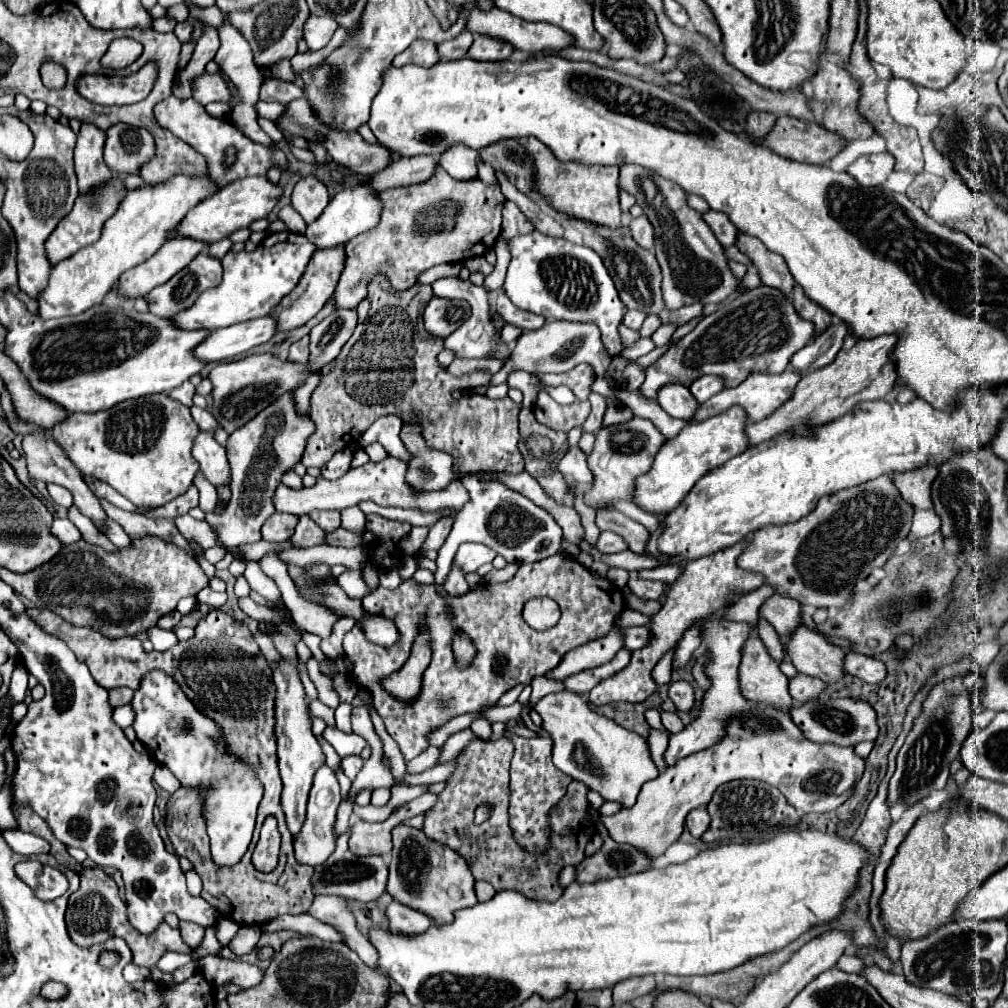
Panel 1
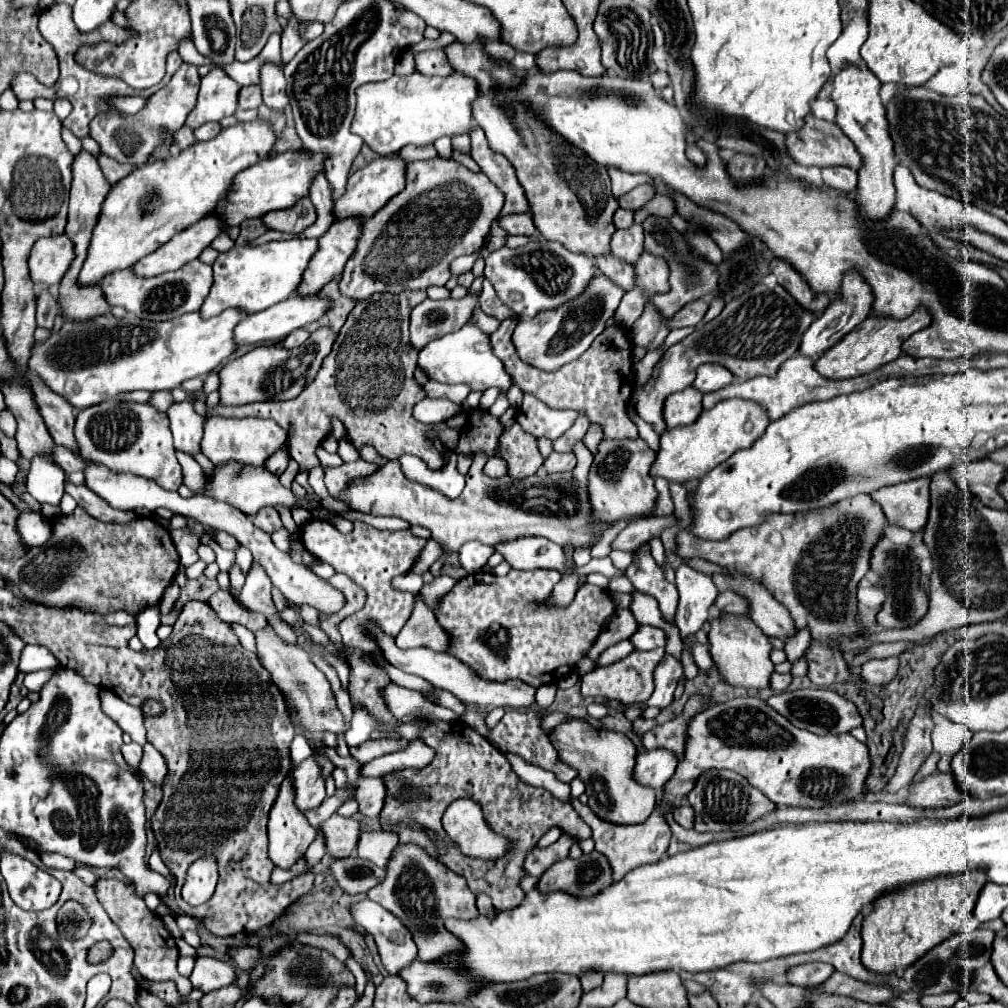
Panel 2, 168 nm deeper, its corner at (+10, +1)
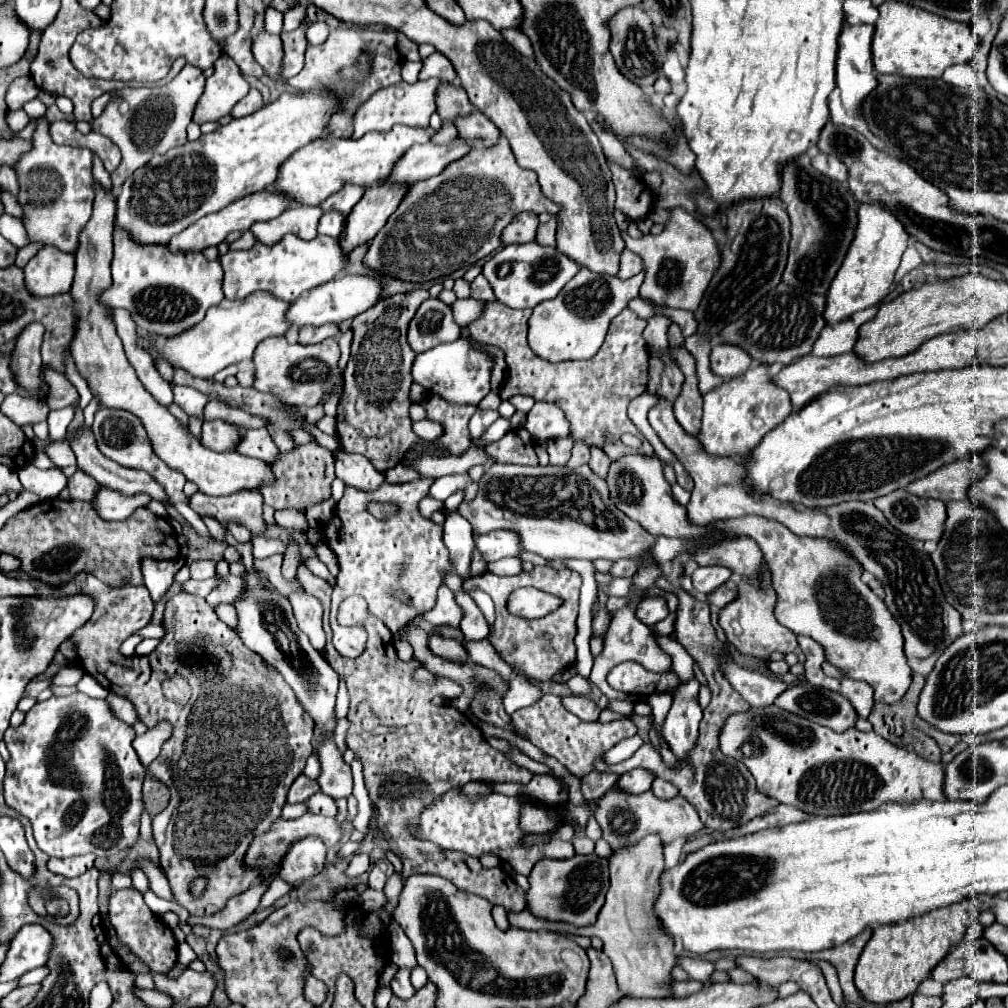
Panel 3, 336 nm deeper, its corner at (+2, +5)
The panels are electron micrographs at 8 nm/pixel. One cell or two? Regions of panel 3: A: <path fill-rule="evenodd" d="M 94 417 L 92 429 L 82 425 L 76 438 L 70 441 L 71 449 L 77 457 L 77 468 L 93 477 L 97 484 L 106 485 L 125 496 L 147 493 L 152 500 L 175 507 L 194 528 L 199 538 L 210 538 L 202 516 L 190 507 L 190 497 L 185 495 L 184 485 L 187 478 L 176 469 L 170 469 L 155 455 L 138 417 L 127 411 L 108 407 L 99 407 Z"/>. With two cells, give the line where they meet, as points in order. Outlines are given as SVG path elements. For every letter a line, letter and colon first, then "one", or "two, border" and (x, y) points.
A: two, border (91, 429), (96, 446), (102, 454), (122, 466), (144, 470), (161, 487), (169, 503)

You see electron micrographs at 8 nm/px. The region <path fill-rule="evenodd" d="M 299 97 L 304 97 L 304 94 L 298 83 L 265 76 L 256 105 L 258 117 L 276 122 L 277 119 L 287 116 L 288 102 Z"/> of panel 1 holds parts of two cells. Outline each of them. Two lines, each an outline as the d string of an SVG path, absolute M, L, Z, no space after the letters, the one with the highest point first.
M265 76L261 85L259 101L288 103L304 97L303 89L296 82L286 82L275 77Z
M257 101L256 109L258 117L263 117L275 122L277 119L287 116L289 112L288 103L281 103L277 101Z

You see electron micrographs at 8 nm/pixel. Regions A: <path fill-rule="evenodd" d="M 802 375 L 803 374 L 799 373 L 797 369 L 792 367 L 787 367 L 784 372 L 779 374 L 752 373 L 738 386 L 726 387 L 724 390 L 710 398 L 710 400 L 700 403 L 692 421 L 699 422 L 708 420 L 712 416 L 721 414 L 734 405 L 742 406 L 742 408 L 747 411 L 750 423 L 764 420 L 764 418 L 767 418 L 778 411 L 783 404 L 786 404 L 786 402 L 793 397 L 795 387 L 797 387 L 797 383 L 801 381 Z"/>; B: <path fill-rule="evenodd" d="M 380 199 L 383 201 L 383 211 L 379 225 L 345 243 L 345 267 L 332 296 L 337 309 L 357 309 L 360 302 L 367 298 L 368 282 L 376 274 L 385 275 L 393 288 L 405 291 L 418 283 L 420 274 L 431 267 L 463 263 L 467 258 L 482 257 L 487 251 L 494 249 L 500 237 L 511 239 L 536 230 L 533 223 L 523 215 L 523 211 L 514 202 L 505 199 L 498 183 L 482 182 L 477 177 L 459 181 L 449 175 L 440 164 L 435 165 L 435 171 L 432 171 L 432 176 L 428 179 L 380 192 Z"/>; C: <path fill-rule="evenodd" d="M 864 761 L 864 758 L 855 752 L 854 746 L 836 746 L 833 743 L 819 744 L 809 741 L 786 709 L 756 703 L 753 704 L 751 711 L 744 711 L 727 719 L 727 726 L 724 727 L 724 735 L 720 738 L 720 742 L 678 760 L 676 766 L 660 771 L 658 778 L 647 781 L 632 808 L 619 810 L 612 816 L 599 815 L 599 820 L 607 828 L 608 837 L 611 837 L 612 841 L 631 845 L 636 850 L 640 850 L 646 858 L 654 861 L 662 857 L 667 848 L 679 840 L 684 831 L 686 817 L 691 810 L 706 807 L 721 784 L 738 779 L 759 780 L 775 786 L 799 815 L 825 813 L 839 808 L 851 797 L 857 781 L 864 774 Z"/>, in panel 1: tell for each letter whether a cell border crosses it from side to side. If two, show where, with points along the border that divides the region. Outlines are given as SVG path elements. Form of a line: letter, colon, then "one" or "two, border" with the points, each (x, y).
A: one
B: two, border (508, 201), (501, 211), (500, 236)
C: one

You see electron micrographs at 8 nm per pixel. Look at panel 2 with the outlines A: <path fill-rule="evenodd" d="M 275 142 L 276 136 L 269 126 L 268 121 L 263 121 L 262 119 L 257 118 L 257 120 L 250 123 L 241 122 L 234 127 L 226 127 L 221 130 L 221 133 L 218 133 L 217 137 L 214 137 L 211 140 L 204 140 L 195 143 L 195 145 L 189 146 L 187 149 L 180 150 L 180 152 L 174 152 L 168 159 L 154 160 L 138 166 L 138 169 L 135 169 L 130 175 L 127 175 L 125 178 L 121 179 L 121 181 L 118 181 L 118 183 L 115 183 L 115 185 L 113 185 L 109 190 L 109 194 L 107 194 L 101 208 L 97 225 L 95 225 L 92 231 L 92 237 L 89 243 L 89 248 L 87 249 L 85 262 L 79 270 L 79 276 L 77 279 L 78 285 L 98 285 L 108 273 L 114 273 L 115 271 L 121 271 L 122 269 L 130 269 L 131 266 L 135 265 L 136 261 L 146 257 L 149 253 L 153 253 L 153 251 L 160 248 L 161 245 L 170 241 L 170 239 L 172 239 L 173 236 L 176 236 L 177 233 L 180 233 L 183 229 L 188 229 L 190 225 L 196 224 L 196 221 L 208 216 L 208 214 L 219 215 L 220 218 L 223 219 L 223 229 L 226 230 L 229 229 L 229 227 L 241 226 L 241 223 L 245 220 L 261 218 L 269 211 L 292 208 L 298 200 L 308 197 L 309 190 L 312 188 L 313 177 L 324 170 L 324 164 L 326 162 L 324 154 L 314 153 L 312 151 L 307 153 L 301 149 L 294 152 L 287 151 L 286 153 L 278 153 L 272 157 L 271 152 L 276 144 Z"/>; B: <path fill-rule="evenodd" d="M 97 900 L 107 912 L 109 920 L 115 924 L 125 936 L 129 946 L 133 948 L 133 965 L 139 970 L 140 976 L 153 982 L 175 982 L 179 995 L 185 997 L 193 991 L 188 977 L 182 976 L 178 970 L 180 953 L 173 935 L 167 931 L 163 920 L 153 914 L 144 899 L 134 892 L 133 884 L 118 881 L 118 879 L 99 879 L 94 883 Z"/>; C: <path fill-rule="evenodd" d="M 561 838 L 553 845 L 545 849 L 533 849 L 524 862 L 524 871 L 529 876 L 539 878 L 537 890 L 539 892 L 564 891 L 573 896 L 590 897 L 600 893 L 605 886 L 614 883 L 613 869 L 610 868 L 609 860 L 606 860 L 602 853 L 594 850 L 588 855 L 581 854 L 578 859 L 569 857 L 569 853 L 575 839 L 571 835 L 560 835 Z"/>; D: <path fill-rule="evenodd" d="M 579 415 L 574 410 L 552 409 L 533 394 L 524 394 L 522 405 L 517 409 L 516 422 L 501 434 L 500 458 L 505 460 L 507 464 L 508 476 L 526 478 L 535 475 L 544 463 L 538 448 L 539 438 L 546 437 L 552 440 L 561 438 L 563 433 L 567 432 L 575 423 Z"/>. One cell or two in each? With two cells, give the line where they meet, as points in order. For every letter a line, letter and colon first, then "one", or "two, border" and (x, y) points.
A: two, border (270, 157), (261, 159), (241, 170), (232, 180), (226, 195), (210, 213)
B: one
C: two, border (568, 857), (551, 864), (541, 874), (540, 878)
D: two, border (515, 422), (527, 432), (538, 439)

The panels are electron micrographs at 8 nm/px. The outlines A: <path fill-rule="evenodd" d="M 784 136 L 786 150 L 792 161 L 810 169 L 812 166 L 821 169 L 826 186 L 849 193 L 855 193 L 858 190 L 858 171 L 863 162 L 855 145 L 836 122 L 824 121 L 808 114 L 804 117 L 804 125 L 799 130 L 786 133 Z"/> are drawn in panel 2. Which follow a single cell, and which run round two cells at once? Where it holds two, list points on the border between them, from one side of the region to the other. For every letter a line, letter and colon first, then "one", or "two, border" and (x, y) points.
A: two, border (821, 169), (825, 166), (843, 165), (857, 171)

